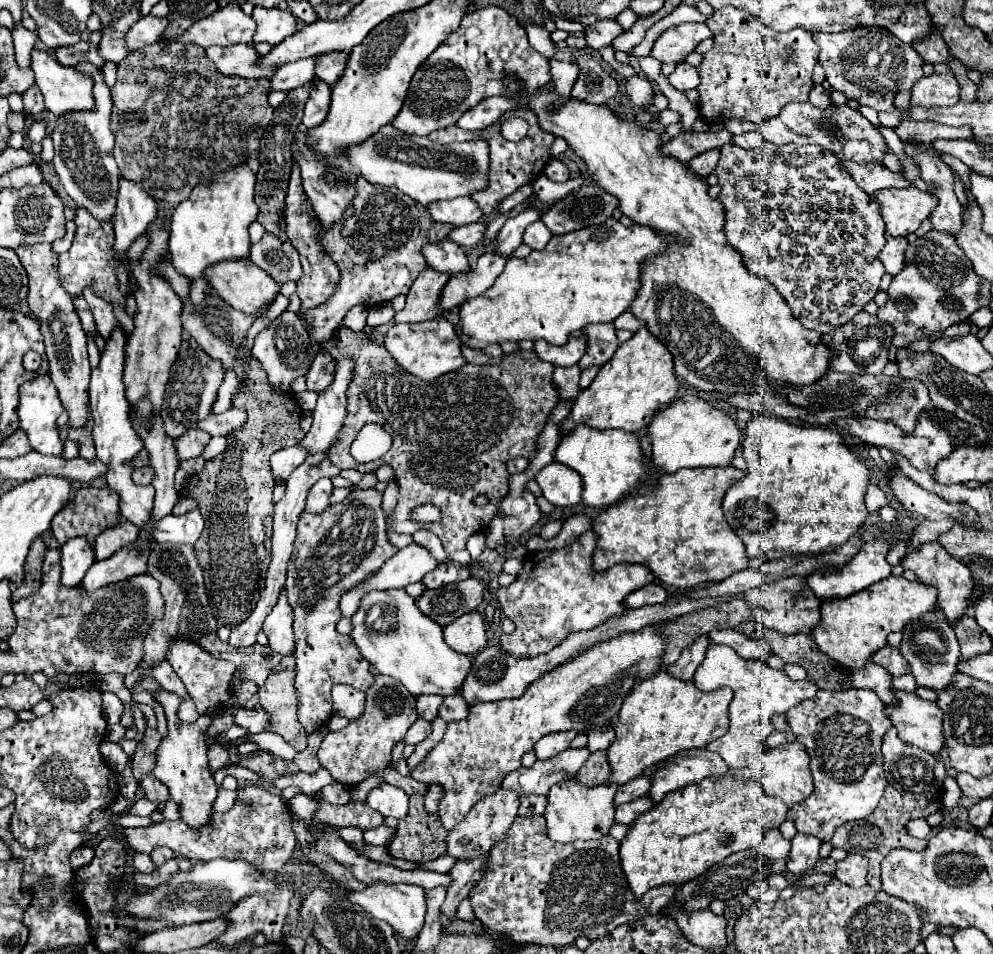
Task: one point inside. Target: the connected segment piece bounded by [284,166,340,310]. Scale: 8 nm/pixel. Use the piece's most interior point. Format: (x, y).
(321, 275)

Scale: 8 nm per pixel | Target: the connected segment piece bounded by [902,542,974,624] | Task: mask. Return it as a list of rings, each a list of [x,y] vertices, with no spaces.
[[[938,542],[922,544],[920,552],[908,552],[908,556],[902,560],[902,568],[912,570],[916,574],[918,582],[922,582],[926,586],[934,586],[938,590],[938,598],[936,598],[938,608],[944,612],[944,616],[950,624],[956,624],[956,620],[960,620],[960,616],[968,612],[972,592],[974,592],[972,574],[968,572],[966,564],[960,564],[960,560],[956,560],[954,556],[948,556],[948,552],[944,552],[944,548],[940,548]]]

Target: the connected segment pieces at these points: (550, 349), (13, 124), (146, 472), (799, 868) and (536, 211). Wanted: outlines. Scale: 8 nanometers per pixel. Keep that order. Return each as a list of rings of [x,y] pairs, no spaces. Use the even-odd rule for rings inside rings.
[[[574,332],[564,346],[552,346],[546,340],[536,340],[534,350],[540,360],[546,360],[554,366],[572,366],[582,358],[586,350],[586,338],[584,332]]]
[[[10,112],[8,114],[8,126],[12,128],[12,132],[22,132],[26,128],[26,116],[22,112]]]
[[[150,466],[138,468],[138,472],[136,472],[132,478],[136,480],[136,484],[142,484],[142,486],[146,486],[146,484],[152,484],[152,480],[154,480],[154,470],[152,470]]]
[[[796,834],[792,838],[792,850],[788,858],[788,870],[792,874],[802,874],[804,870],[812,868],[818,862],[818,850],[820,850],[820,840],[812,836],[800,836]]]
[[[530,206],[528,210],[520,212],[518,216],[508,218],[494,242],[496,252],[504,254],[504,256],[512,256],[512,252],[522,244],[522,234],[524,234],[526,226],[540,218],[542,218],[542,208],[538,208],[538,206]]]

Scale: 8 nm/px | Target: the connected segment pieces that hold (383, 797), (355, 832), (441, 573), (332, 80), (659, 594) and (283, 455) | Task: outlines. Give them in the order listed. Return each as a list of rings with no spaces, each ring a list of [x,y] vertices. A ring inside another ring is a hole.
[[[380,784],[374,790],[368,792],[366,804],[380,812],[382,816],[392,816],[392,818],[404,818],[408,812],[408,794],[396,786]]]
[[[350,826],[350,828],[340,828],[338,834],[340,834],[340,838],[342,838],[344,842],[354,842],[358,848],[362,848],[362,844],[364,844],[362,830],[360,830],[360,828],[354,828],[354,826]]]
[[[440,564],[440,568],[436,568],[434,572],[426,574],[422,578],[424,586],[426,588],[440,588],[440,586],[446,586],[450,582],[460,582],[464,578],[468,578],[470,572],[466,566],[460,566],[460,564]]]
[[[328,52],[328,54],[318,56],[316,78],[330,86],[336,84],[336,80],[342,76],[342,72],[346,68],[346,60],[348,60],[346,52]]]
[[[650,582],[646,586],[642,586],[640,590],[632,592],[630,596],[624,598],[624,606],[626,608],[640,608],[646,604],[662,604],[668,598],[668,590],[662,584]]]
[[[288,446],[288,448],[274,452],[270,458],[270,468],[274,472],[276,482],[278,484],[286,482],[288,476],[292,474],[292,470],[296,470],[304,462],[304,458],[306,458],[306,454],[304,454],[304,448],[300,448],[300,446]]]

